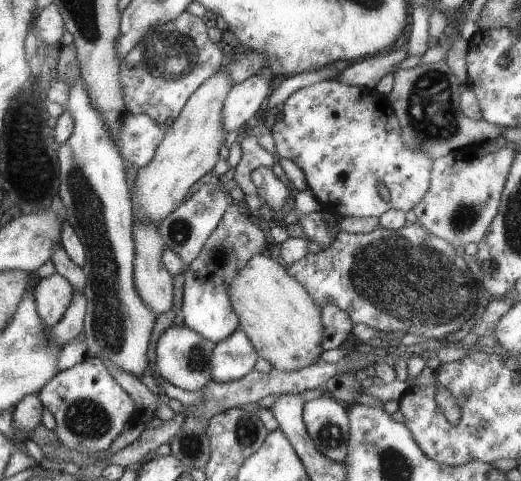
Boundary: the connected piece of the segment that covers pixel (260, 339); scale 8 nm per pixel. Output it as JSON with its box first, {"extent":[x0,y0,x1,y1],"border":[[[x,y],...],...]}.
{"extent":[226,254,323,371],"border":[[[256,254],[250,257],[243,268],[226,284],[228,297],[238,318],[238,328],[250,340],[256,355],[267,360],[273,369],[280,371],[296,371],[313,364],[323,351],[320,347],[322,341],[323,325],[320,309],[314,300],[307,294],[305,287],[291,278],[280,261]]]}

